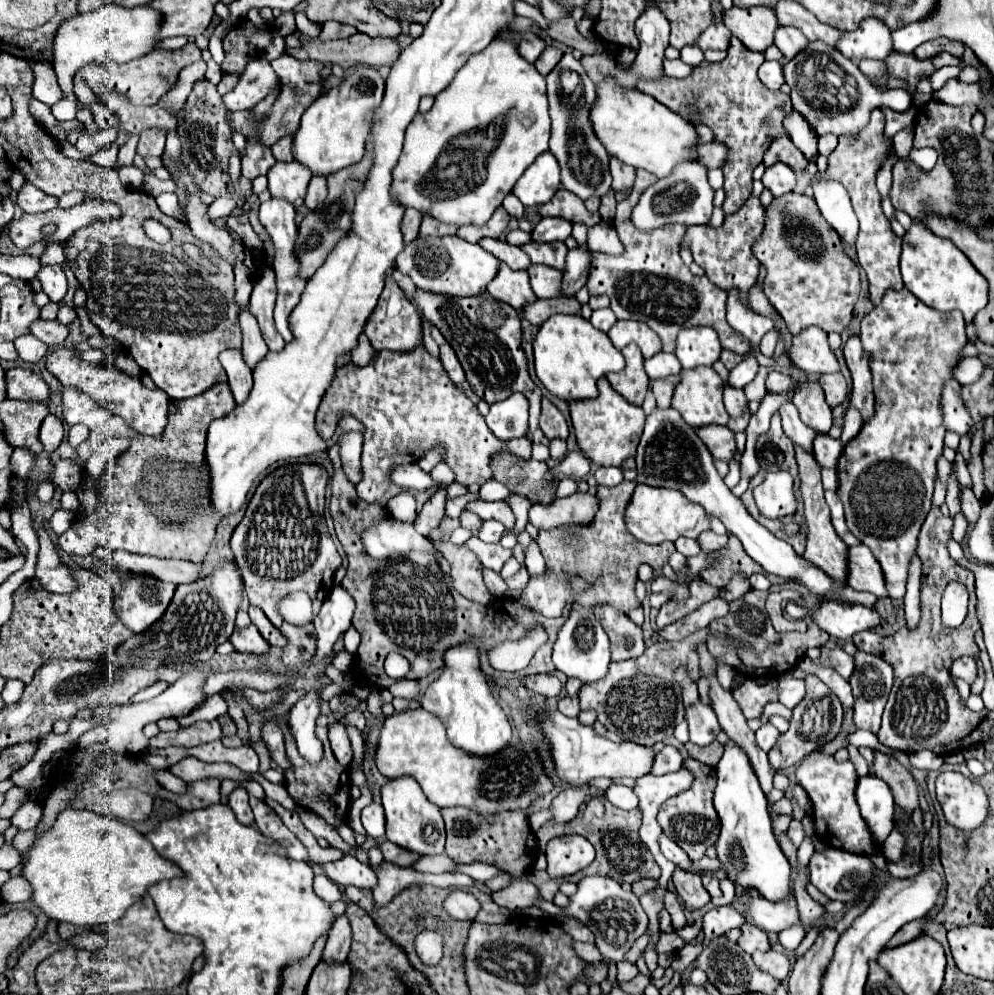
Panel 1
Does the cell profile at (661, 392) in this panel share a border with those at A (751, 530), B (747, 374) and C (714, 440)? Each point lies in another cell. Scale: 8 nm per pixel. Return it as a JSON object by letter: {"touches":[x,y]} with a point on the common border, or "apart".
{"A":{"touches":[662,408]},"B":"apart","C":"apart"}

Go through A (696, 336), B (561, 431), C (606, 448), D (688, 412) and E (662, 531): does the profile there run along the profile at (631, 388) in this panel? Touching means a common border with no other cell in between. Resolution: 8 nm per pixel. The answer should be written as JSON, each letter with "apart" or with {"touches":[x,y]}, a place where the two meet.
{"A":"apart","B":"apart","C":{"touches":[620,394]},"D":"apart","E":"apart"}

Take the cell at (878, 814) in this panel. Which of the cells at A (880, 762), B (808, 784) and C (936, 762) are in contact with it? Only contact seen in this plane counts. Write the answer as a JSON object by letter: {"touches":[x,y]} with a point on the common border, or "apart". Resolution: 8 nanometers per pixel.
{"A":{"touches":[888,787]},"B":{"touches":[862,816]},"C":"apart"}

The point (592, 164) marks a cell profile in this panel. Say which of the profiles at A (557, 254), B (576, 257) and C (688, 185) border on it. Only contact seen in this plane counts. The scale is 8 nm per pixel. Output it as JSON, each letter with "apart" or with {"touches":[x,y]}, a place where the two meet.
{"A":"apart","B":"apart","C":"apart"}

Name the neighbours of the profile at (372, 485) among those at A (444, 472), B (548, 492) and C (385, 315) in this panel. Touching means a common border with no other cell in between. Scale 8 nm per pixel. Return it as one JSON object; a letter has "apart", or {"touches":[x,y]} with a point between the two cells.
{"A":{"touches":[450,469]},"B":{"touches":[508,451]},"C":{"touches":[399,351]}}

